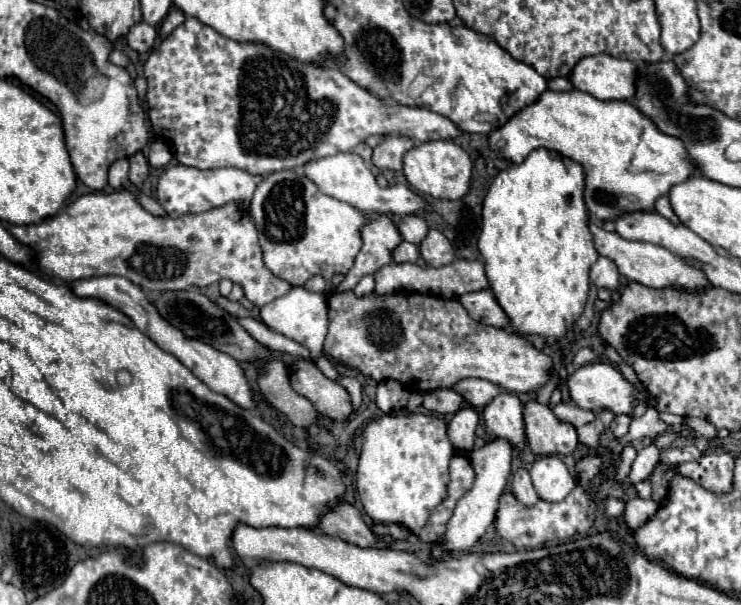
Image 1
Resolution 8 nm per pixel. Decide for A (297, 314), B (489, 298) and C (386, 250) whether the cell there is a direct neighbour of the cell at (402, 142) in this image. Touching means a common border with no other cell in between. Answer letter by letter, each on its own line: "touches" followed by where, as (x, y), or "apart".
A: apart
B: apart
C: apart

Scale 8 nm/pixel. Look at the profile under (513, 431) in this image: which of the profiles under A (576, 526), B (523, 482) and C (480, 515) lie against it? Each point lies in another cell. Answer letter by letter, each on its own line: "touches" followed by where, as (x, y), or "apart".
A: apart
B: apart
C: touches (506, 441)

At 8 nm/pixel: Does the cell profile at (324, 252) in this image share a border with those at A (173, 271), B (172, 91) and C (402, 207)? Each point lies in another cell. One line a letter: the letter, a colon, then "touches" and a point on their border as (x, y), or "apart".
A: touches (261, 252)
B: touches (282, 169)
C: touches (331, 195)

